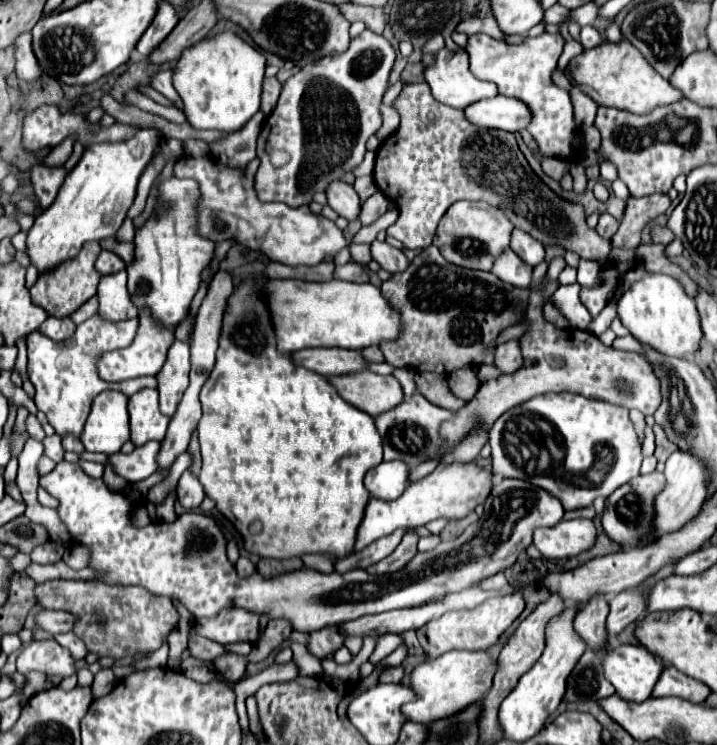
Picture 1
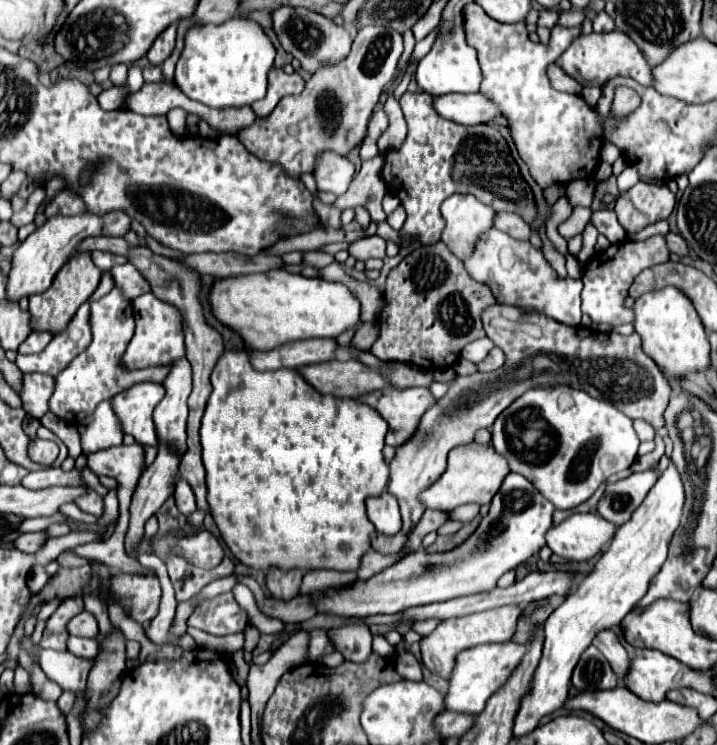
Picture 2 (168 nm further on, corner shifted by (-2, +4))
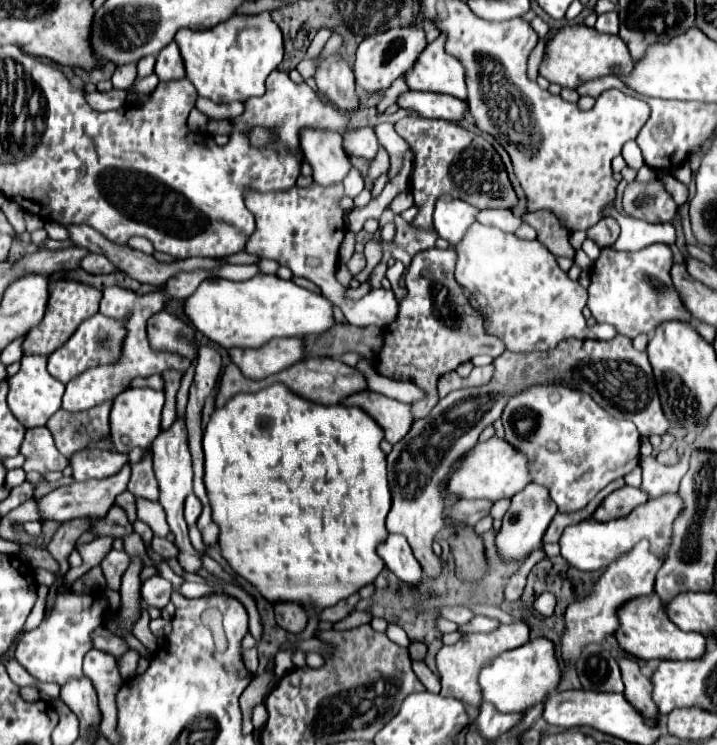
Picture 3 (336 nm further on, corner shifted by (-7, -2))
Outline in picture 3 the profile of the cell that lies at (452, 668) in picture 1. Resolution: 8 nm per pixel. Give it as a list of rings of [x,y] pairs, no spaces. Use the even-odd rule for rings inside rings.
[[[535,639],[517,649],[505,651],[489,661],[479,673],[479,685],[483,691],[483,701],[491,703],[501,713],[519,713],[523,707],[531,707],[535,699],[545,699],[559,683],[559,663],[555,659],[555,649],[549,639]]]

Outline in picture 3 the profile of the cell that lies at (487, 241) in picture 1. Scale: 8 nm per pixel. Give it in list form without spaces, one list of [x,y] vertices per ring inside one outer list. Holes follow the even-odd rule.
[[[443,195],[435,207],[433,223],[435,231],[441,239],[447,239],[451,247],[457,247],[465,237],[467,229],[477,221],[479,209],[469,205],[467,201],[455,199],[451,195]]]

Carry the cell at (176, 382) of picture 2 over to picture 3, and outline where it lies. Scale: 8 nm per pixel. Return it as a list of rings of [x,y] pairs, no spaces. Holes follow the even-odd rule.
[[[177,417],[175,423],[161,431],[151,447],[153,453],[153,469],[155,469],[155,477],[159,481],[159,503],[163,505],[165,513],[167,513],[167,523],[171,533],[175,535],[175,545],[179,547],[179,557],[177,561],[181,563],[181,567],[189,573],[195,573],[197,569],[201,569],[201,553],[193,549],[191,541],[189,541],[189,533],[187,533],[187,523],[183,519],[183,503],[185,497],[189,495],[189,491],[193,489],[193,465],[191,465],[191,453],[189,453],[189,437],[187,437],[187,427],[185,427],[185,419]]]

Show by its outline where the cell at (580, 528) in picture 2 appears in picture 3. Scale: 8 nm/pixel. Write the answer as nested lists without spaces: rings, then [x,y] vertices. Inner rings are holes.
[[[663,495],[659,499],[649,499],[643,507],[637,507],[625,519],[613,519],[607,523],[585,519],[577,525],[569,525],[559,539],[561,555],[569,565],[581,571],[597,571],[607,567],[607,563],[611,563],[611,559],[617,559],[623,551],[629,551],[635,543],[639,543],[639,539],[649,539],[653,551],[667,553],[667,543],[671,543],[671,525],[675,521],[675,515],[679,515],[679,507],[679,495]]]

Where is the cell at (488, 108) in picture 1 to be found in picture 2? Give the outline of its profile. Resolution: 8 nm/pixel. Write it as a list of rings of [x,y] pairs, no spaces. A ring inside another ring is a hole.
[[[448,93],[442,97],[434,97],[434,109],[444,119],[452,119],[460,125],[478,125],[488,123],[500,115],[498,107],[480,93],[462,95],[462,93]]]

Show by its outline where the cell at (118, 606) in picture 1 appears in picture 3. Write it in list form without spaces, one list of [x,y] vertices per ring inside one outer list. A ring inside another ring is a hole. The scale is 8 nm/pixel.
[[[153,575],[143,583],[143,601],[149,607],[163,609],[171,601],[171,581],[163,579],[161,575]]]

